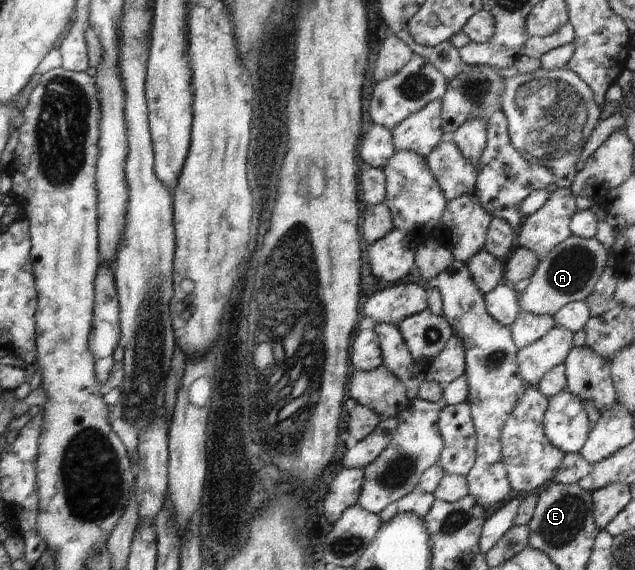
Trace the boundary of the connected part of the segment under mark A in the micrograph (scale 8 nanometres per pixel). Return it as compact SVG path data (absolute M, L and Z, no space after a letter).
M570 235L570 238L546 254L530 276L527 288L518 294L519 310L540 316L554 316L566 304L584 301L592 294L595 284L606 270L607 258L608 249L595 238Z

